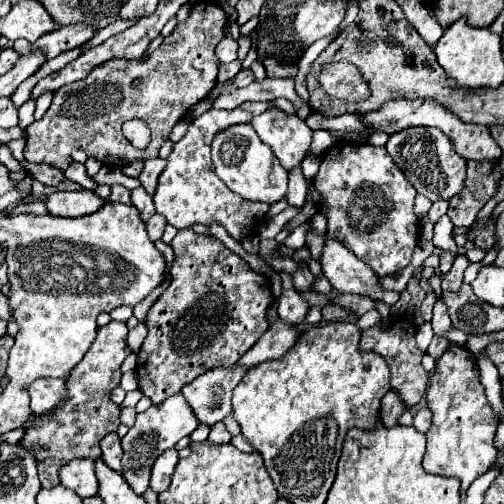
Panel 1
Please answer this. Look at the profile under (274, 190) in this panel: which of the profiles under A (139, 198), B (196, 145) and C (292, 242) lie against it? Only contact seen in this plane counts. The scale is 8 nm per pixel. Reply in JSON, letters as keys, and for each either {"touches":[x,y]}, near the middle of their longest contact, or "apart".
{"A":"apart","B":{"touches":[218,175]},"C":"apart"}

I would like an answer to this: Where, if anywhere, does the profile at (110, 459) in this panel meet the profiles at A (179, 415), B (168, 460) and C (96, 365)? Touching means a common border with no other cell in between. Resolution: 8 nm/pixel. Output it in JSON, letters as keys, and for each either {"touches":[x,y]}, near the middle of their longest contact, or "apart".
{"A":{"touches":[122,455]},"B":"apart","C":{"touches":[101,441]}}

